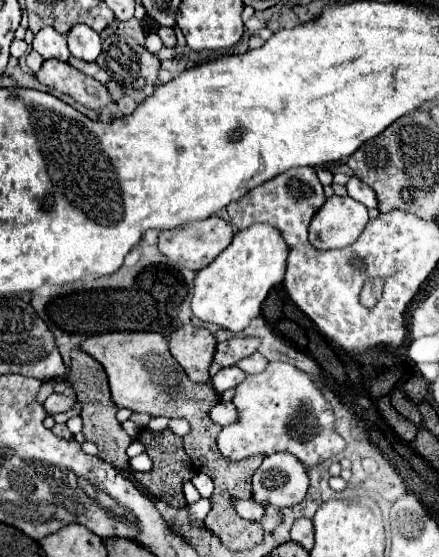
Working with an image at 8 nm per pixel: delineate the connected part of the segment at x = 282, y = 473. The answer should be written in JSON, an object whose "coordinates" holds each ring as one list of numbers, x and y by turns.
{"coordinates":[[288,452,266,456,252,476,252,500,262,506,294,506,304,500,308,474]]}

